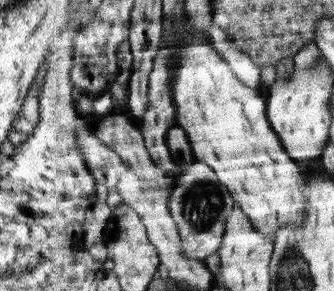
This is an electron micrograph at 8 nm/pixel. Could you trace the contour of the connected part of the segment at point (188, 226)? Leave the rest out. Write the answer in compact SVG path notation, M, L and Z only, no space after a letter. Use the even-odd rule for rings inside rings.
M195 160L187 169L176 175L170 196L169 207L177 222L185 255L203 261L210 254L219 253L224 240L226 221L237 202L230 189L220 182L214 169Z

